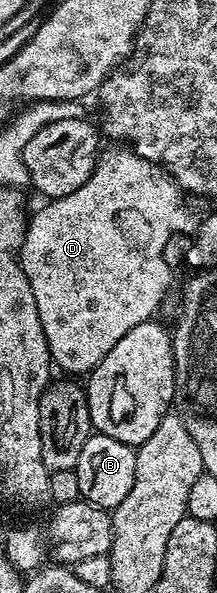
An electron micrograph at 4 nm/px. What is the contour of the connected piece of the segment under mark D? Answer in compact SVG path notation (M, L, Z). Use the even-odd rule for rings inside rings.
M111 147L115 148L109 149L108 152L106 149L96 160L93 174L89 178L89 182L85 182L85 186L81 186L81 190L73 190L73 194L44 203L44 208L36 216L34 213L30 217L27 233L19 251L19 264L23 268L25 278L29 278L33 302L37 302L37 314L41 318L41 326L51 351L54 367L56 369L64 368L67 371L64 373L67 374L75 374L71 372L90 374L99 365L101 358L105 358L105 354L109 354L109 350L113 350L113 346L117 346L117 342L121 342L121 338L125 338L125 334L129 334L129 330L133 330L133 326L150 320L156 315L155 311L162 306L163 299L166 298L167 291L171 288L171 268L167 265L166 258L163 257L163 251L166 250L167 243L178 232L188 231L187 233L190 233L197 224L196 217L191 217L190 210L183 205L185 196L179 185L159 165L152 160L146 160L144 156L139 155L130 147Z

